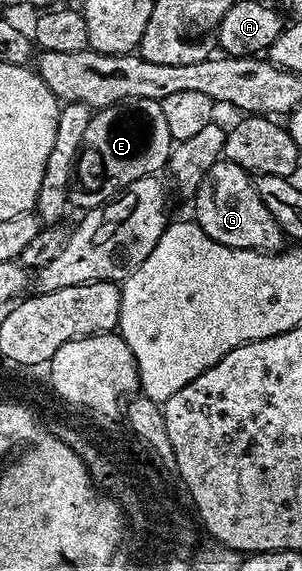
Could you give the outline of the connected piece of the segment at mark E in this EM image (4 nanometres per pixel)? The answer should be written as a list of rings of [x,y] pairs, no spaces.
[[[134,97],[97,110],[90,118],[88,131],[82,136],[76,180],[70,190],[70,205],[79,205],[82,211],[97,209],[136,183],[136,179],[161,174],[167,168],[171,148],[168,123],[160,101]]]

